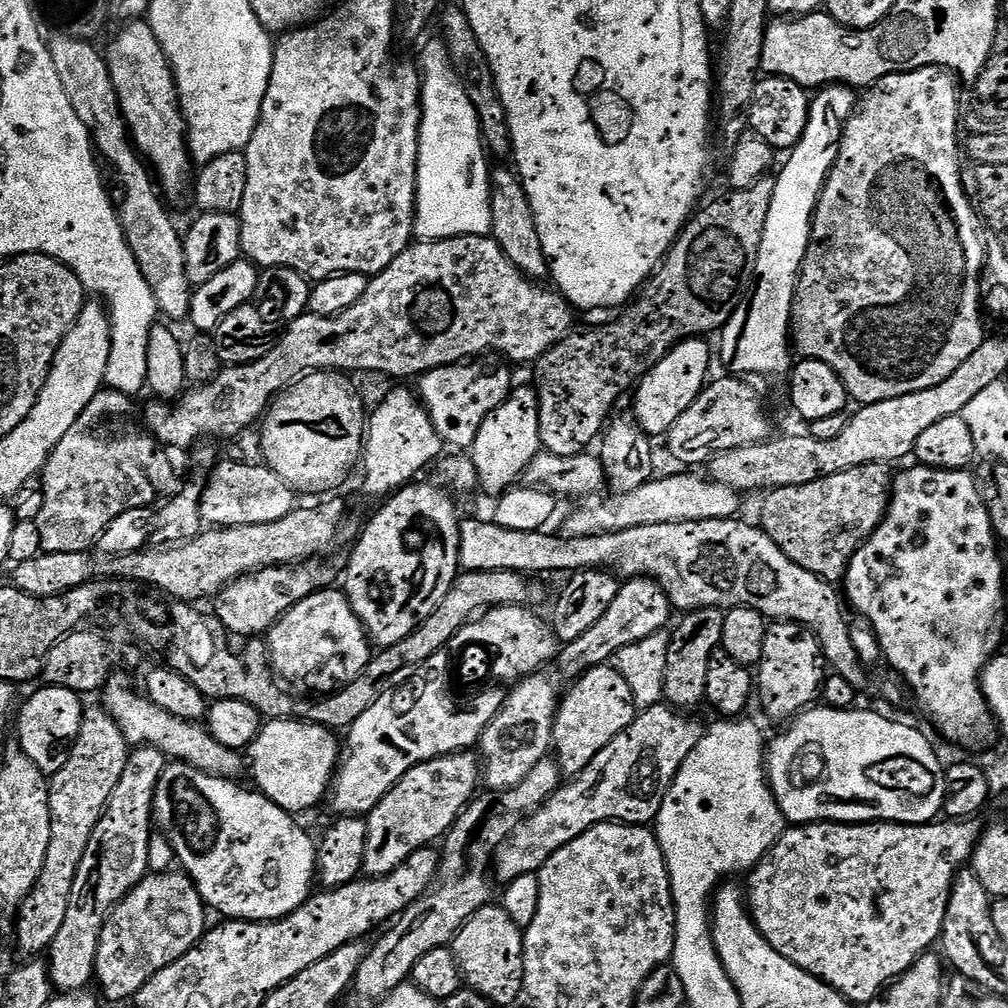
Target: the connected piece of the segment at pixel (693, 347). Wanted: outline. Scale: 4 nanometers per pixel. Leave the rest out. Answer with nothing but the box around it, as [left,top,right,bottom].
[634,338,714,437]

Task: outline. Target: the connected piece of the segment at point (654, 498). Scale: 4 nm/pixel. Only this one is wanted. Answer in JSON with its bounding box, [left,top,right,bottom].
[563,476,740,538]

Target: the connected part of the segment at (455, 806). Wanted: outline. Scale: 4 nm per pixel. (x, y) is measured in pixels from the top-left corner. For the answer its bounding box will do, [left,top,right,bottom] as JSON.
[363,750,478,878]

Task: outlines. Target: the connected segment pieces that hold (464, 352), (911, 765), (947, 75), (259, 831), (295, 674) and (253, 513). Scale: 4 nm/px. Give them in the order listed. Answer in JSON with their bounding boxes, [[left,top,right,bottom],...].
[[144,236,574,449],[766,706,944,825],[790,68,986,406],[152,762,318,920],[266,586,374,694],[200,462,297,528]]

